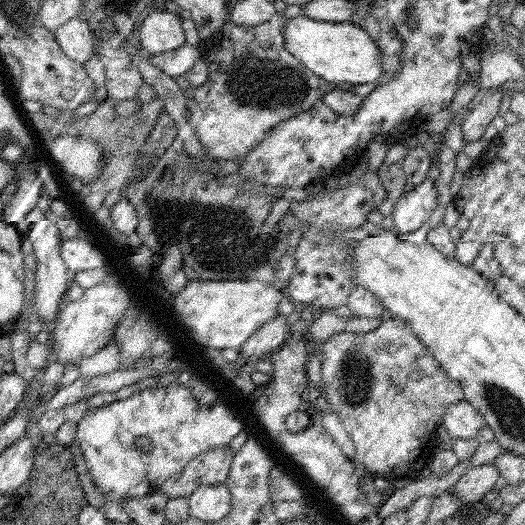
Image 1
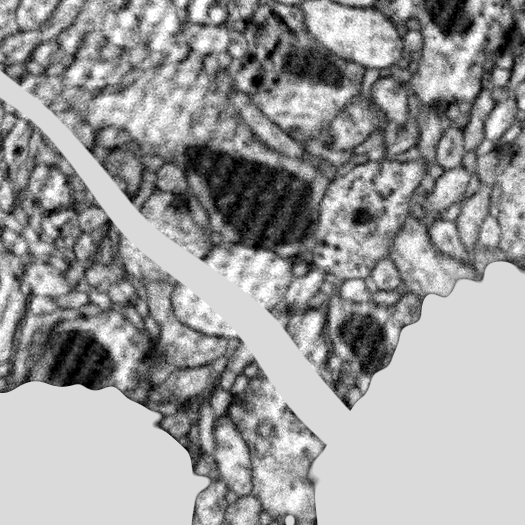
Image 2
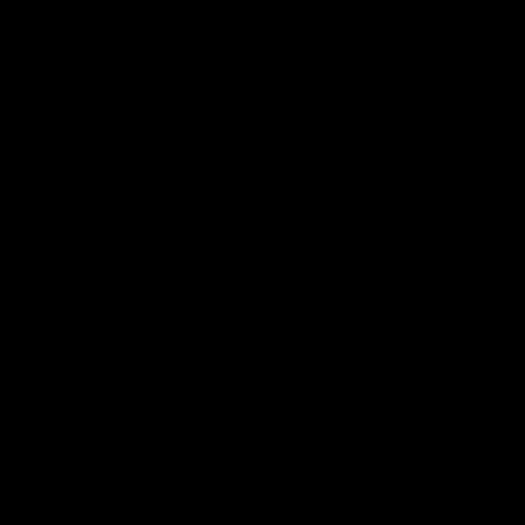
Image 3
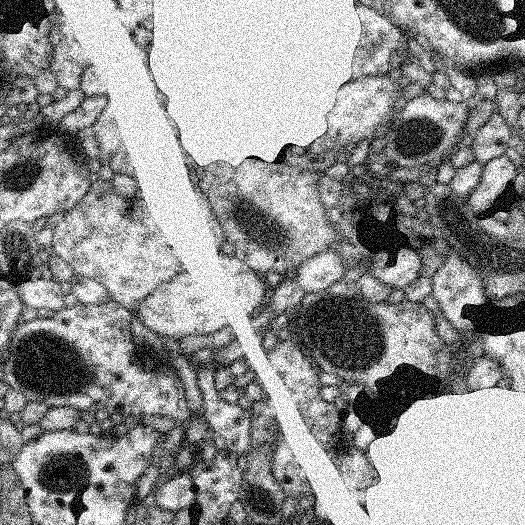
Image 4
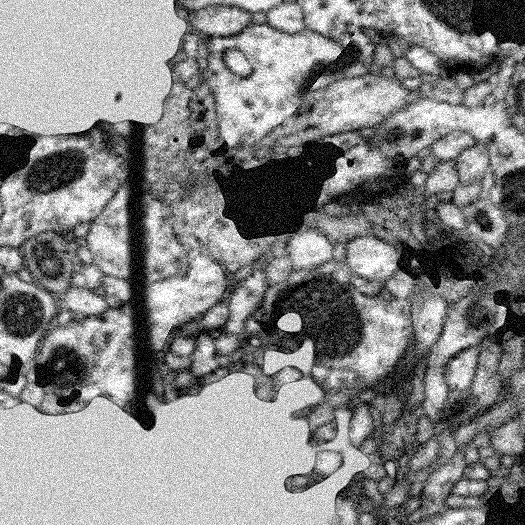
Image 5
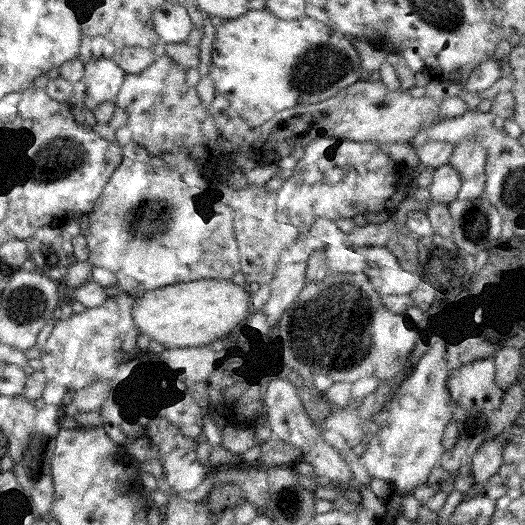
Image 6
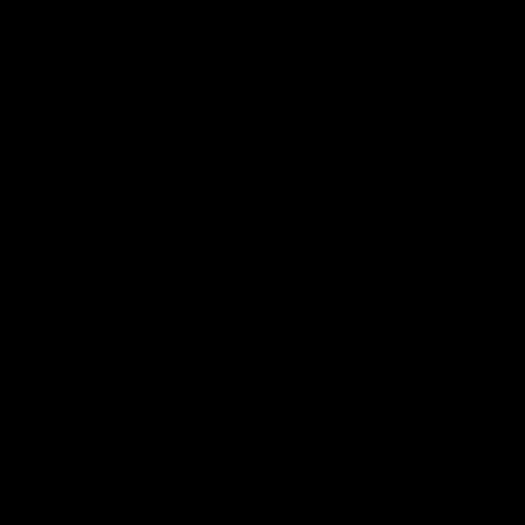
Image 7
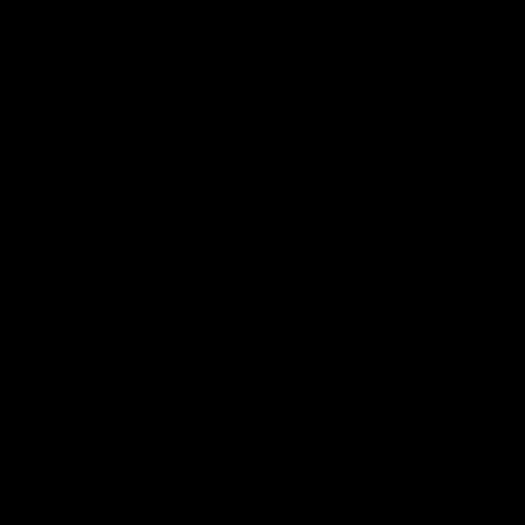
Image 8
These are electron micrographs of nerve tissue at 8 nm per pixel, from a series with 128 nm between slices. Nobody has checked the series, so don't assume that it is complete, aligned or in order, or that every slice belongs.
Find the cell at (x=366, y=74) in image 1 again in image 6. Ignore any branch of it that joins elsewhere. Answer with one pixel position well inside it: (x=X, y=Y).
(x=262, y=65)

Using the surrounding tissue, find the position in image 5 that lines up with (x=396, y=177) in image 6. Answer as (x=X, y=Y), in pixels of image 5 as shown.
(x=397, y=167)

